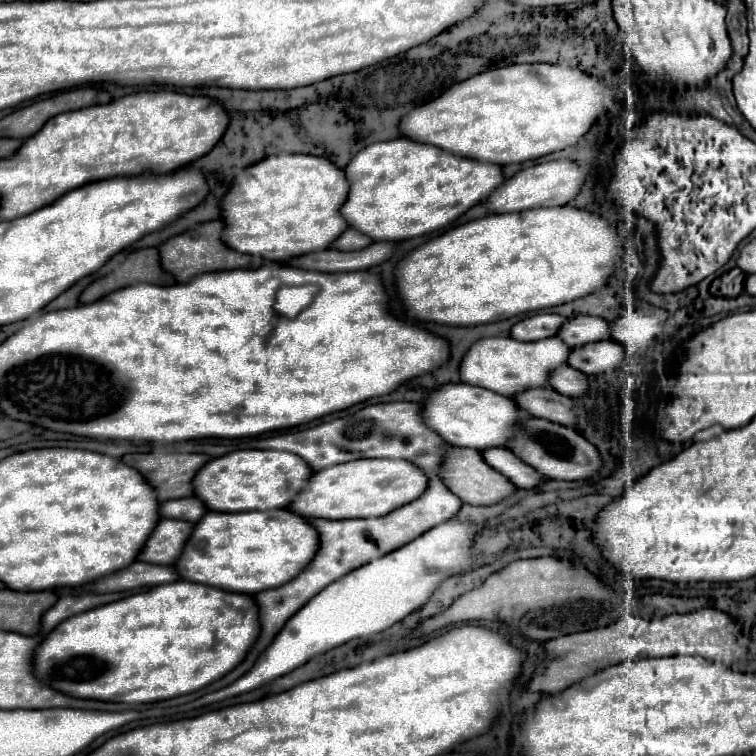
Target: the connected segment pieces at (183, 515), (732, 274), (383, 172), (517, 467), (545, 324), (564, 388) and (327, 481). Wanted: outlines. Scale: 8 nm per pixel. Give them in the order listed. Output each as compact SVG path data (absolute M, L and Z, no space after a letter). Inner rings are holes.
M190 496L190 498L162 502L160 512L162 512L162 518L178 518L178 520L198 522L208 510L206 510L206 506L204 506L204 502L200 498Z
M732 268L730 272L718 276L710 284L710 294L720 296L720 298L740 296L744 292L744 280L746 280L746 274L740 268Z
M406 136L366 146L344 172L350 180L350 194L342 206L344 218L366 236L392 242L446 228L506 180L498 164L464 158Z
M490 448L490 452L482 454L484 460L498 472L502 472L510 482L514 482L518 488L524 490L532 490L536 488L542 480L546 480L546 476L542 476L538 470L534 470L532 466L524 464L518 456L514 456L514 452L506 450L506 448Z
M534 314L526 320L520 320L512 328L512 338L522 342L536 342L544 338L552 338L566 324L566 316L560 314Z
M566 366L566 368L558 368L558 372L554 372L554 376L550 378L550 386L556 390L556 392L562 392L564 396L570 396L570 398L578 398L582 394L588 392L590 388L590 380L586 374Z
M354 460L346 464L336 464L326 470L316 472L306 488L294 498L290 510L300 512L306 518L370 518L386 516L388 512L400 508L402 504L414 502L428 488L428 476L416 464L406 460Z

